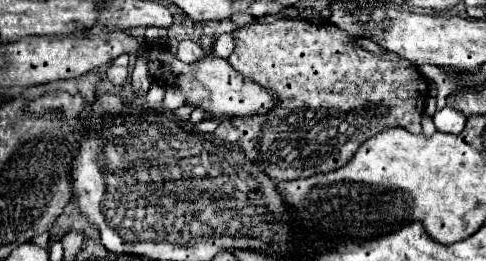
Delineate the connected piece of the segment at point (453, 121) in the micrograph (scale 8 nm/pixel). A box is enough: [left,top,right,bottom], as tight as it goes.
[434,107,466,133]

